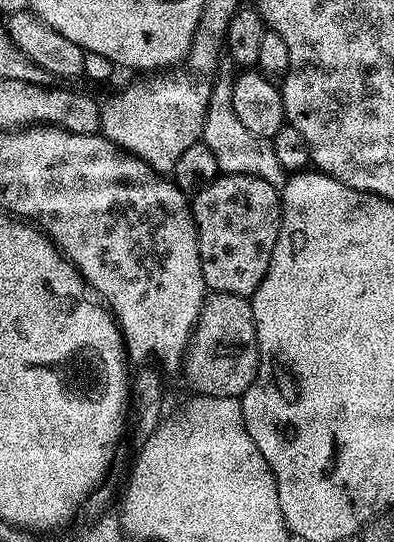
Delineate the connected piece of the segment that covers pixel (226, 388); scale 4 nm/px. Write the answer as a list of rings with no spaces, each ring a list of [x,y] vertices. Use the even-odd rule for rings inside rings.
[[[211,292],[202,305],[190,345],[186,348],[186,381],[203,397],[237,397],[248,391],[258,374],[256,323],[249,300]]]

